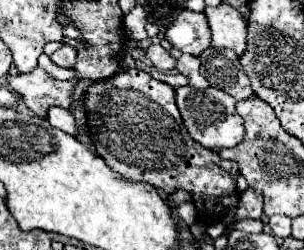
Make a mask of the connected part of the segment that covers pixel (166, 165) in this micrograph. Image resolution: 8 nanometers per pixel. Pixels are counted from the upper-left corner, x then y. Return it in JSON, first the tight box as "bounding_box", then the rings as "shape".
{"bounding_box":[86,69,238,227],"shape":[[[128,69],[90,87],[86,113],[96,151],[112,171],[132,181],[150,183],[166,195],[174,193],[176,187],[188,191],[196,207],[196,221],[206,227],[220,221],[228,209],[238,207],[238,165],[224,161],[216,151],[202,147],[188,135],[170,85],[156,81],[150,73]]]}

